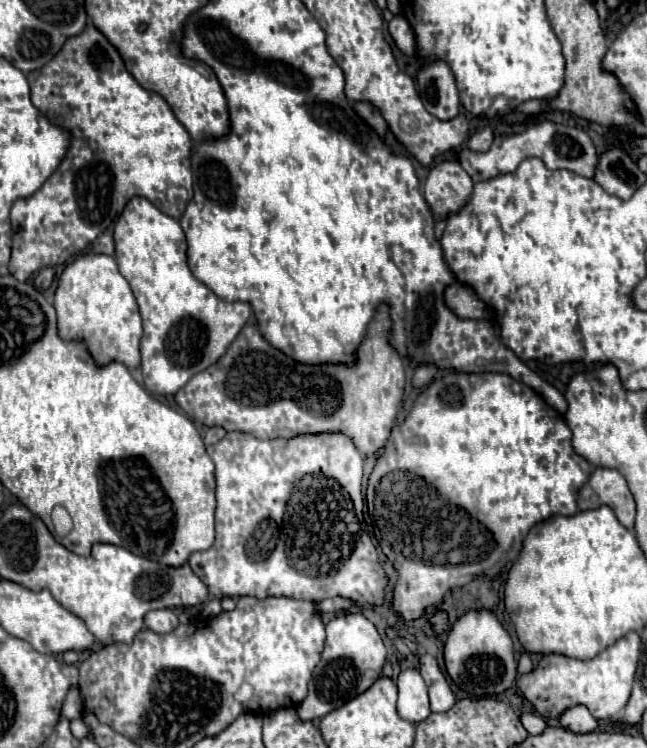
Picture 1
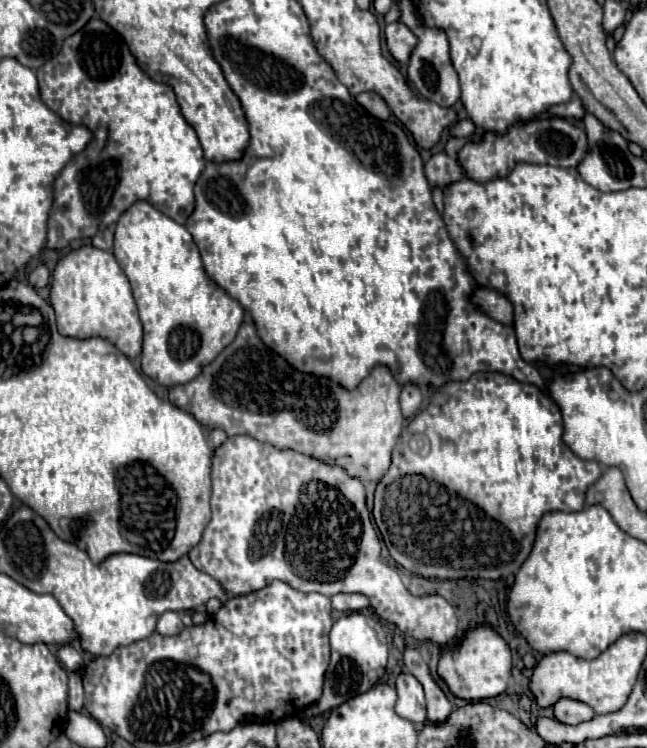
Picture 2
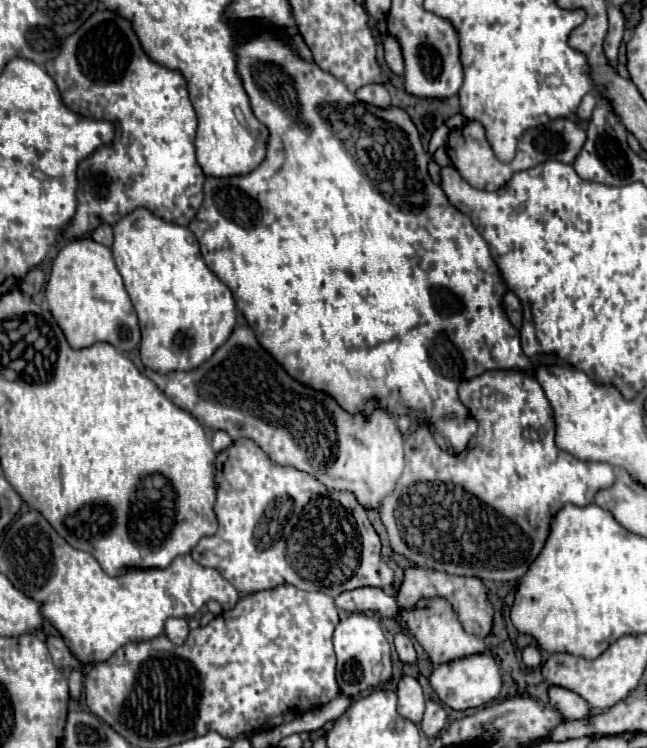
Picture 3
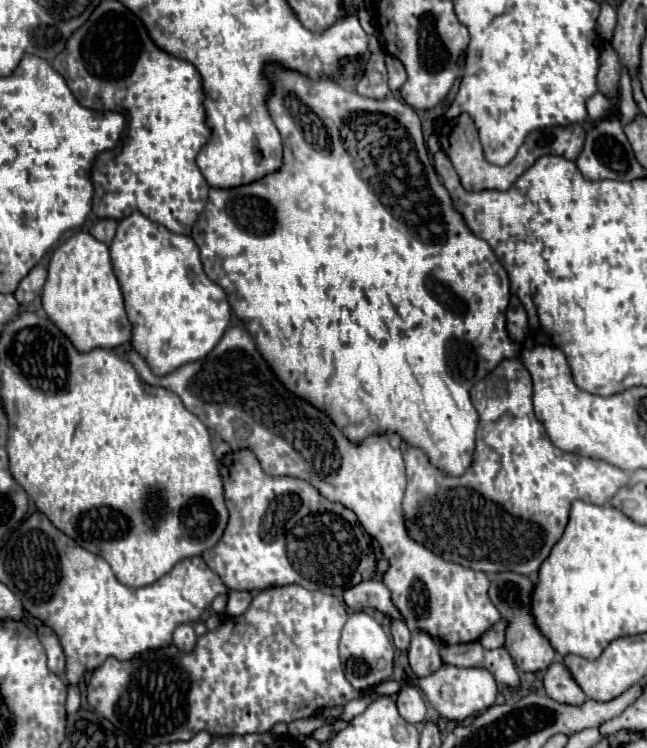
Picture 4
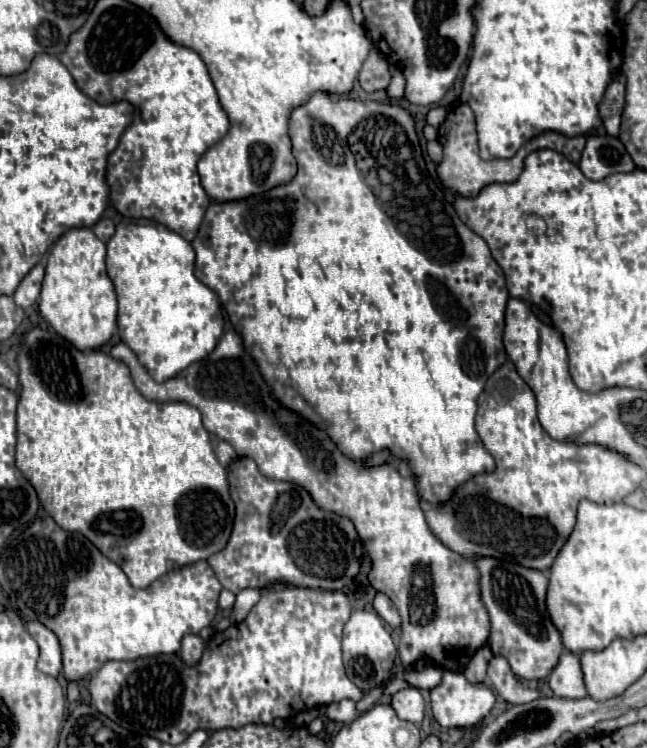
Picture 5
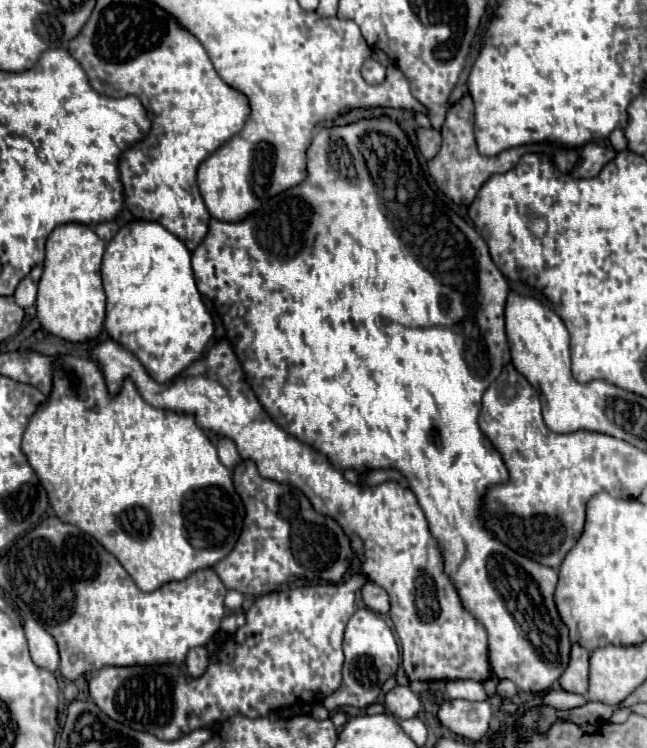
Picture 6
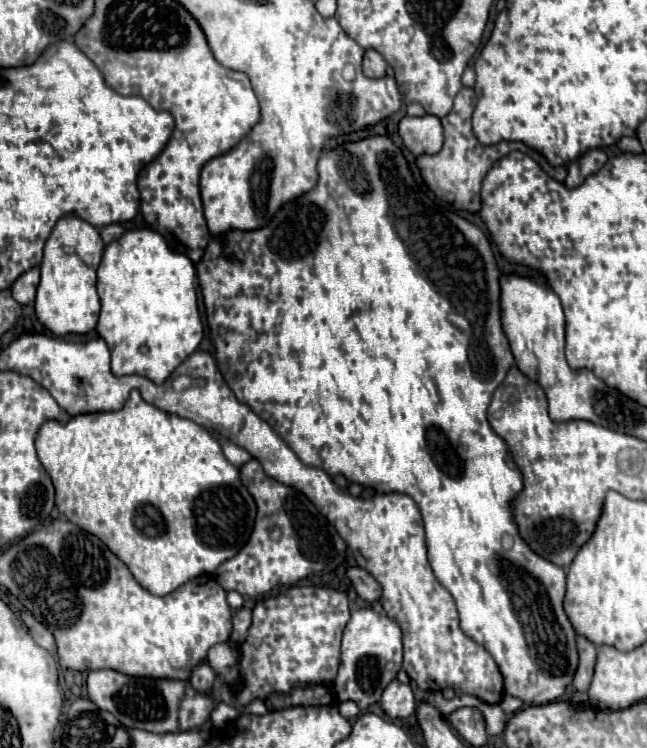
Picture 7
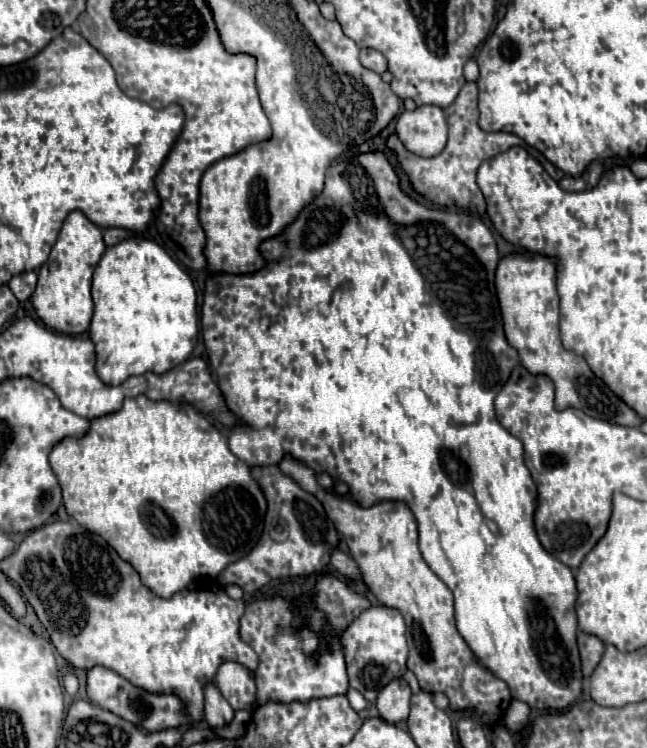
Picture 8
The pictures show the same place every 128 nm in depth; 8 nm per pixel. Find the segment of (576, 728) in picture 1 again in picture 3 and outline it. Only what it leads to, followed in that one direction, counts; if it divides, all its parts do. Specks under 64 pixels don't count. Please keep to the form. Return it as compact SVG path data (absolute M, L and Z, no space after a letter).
M550 686L550 706L564 718L564 720L578 720L578 718L586 718L590 714L590 706L584 698L580 698L578 694L566 690L566 688L558 688L558 686Z

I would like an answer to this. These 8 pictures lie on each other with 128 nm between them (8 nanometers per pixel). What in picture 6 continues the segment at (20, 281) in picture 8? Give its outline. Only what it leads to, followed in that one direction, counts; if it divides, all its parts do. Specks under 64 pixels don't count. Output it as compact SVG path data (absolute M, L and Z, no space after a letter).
M34 266L30 270L30 274L18 284L18 288L14 292L14 298L16 298L16 304L20 308L28 308L28 306L32 306L36 302L36 292L38 292L40 276L42 276L42 266Z

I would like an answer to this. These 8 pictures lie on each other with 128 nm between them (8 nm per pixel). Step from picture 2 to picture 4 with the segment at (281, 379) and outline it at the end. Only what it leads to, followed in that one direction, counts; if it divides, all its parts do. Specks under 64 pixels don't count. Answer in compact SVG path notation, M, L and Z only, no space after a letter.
M228 328L222 340L206 358L184 364L178 370L170 372L168 376L160 376L160 378L154 376L148 364L136 352L128 352L128 360L132 362L138 376L146 384L154 384L154 386L160 384L162 388L180 396L184 406L192 414L196 414L210 430L218 432L220 438L228 442L232 450L250 448L260 460L266 474L302 478L310 482L314 488L318 488L318 492L326 496L328 500L342 502L346 508L354 510L364 530L380 542L382 552L390 562L390 568L382 580L388 586L394 604L404 614L408 628L418 628L418 630L428 632L430 636L444 638L450 644L456 644L456 642L478 640L490 626L494 626L494 622L500 620L500 612L496 610L496 606L492 604L488 596L490 578L484 572L474 572L460 564L446 562L440 556L432 554L422 544L408 538L406 528L404 528L404 516L402 516L402 496L406 488L406 474L404 474L404 460L402 460L400 448L392 448L386 434L370 434L362 442L350 442L344 436L344 432L336 424L332 424L326 412L322 412L314 404L302 400L300 396L284 388L284 384L276 378L272 368L260 356L252 336L244 328Z

